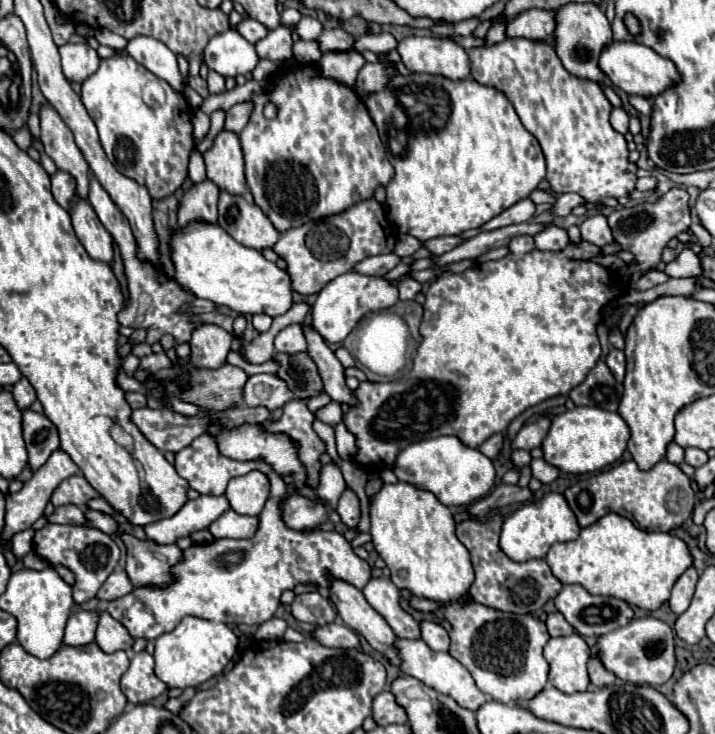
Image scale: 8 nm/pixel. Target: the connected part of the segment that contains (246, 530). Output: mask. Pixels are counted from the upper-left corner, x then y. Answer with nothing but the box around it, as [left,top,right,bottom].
[209,509,259,539]

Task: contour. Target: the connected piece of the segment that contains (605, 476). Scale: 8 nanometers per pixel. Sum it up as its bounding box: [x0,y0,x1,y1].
[563,461,697,533]

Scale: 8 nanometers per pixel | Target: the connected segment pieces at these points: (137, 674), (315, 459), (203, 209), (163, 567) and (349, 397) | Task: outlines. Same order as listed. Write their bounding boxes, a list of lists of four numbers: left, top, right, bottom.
[[121,651,169,703],[261,399,327,489],[179,181,219,229],[123,535,183,589],[305,327,357,407]]

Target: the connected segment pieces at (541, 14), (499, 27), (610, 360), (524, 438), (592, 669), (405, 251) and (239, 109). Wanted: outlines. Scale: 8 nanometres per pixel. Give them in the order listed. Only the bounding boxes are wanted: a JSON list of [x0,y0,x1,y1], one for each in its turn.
[[507,9,555,39],[485,23,507,45],[605,349,627,383],[511,417,551,451],[587,659,617,687],[395,235,421,259],[225,101,251,133]]

